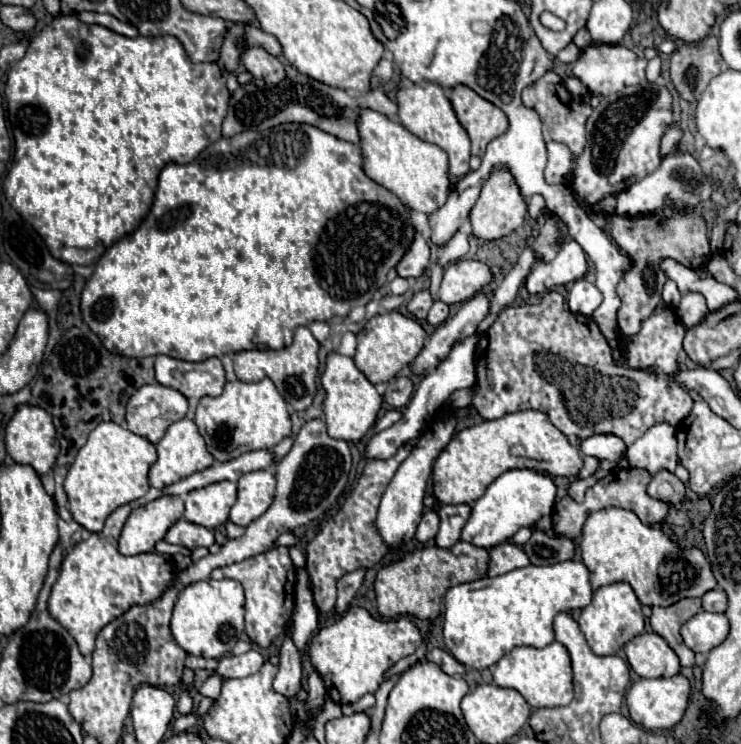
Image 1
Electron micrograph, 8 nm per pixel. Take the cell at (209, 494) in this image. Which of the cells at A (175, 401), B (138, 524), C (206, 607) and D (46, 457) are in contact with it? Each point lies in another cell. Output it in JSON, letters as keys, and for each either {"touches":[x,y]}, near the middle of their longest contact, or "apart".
{"A":"apart","B":{"touches":[183,506]},"C":"apart","D":"apart"}

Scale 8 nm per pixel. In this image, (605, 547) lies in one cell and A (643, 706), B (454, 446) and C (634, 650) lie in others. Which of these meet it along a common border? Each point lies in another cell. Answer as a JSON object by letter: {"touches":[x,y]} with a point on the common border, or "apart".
{"A":"apart","B":"apart","C":"apart"}

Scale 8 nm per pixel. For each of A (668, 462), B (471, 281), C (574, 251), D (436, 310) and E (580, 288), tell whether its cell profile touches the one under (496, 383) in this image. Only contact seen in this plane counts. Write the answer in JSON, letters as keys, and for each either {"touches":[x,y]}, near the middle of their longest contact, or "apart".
{"A":{"touches":[650,427]},"B":"apart","C":{"touches":[547,290]},"D":"apart","E":{"touches":[572,311]}}

